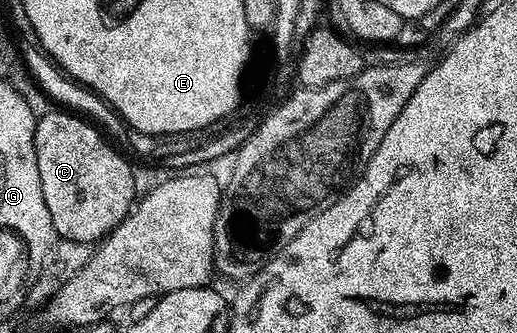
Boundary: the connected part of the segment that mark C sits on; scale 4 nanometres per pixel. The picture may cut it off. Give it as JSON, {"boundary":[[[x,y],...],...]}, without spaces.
{"boundary":[[[58,112],[44,117],[42,114],[35,122],[35,158],[37,175],[41,175],[41,195],[45,195],[49,219],[53,219],[53,227],[62,240],[98,243],[121,224],[135,204],[135,173],[130,163],[114,149],[115,145],[90,120],[74,112]]]}

